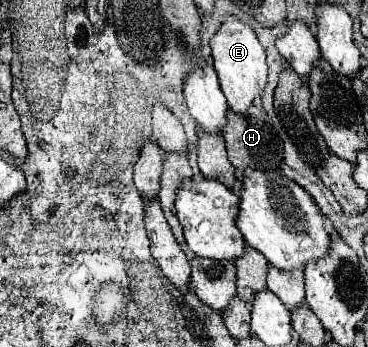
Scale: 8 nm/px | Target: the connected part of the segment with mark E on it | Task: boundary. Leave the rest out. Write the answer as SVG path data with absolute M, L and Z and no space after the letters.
M228 17L220 31L210 41L212 45L212 57L214 57L214 69L220 79L222 93L228 101L228 107L236 111L238 115L246 115L248 109L254 105L258 97L262 97L264 87L268 83L268 67L266 67L266 53L260 45L256 33L244 25L242 21Z

